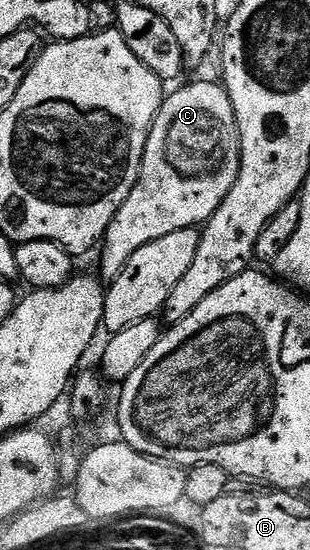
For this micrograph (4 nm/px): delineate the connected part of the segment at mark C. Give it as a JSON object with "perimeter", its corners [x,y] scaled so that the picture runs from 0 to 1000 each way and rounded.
{"perimeter":[[[613,151],[523,180],[500,222],[481,233],[448,324],[319,445],[329,511],[384,505],[423,462],[474,447],[474,440],[565,425],[565,418],[658,411],[771,324],[777,245],[745,178],[710,151]]]}

